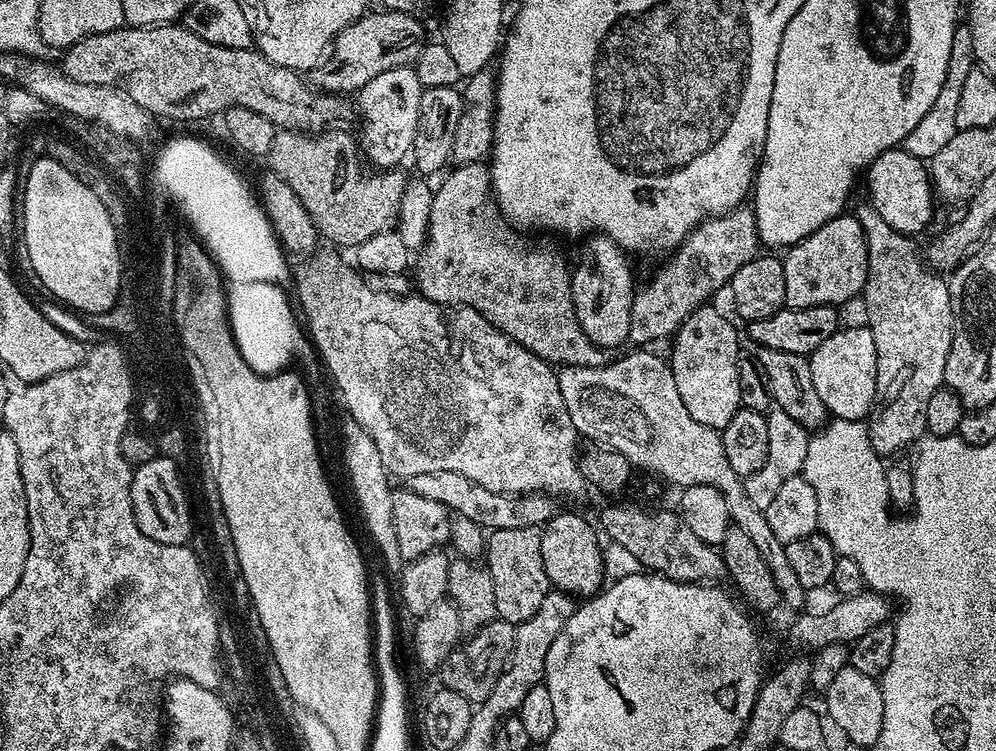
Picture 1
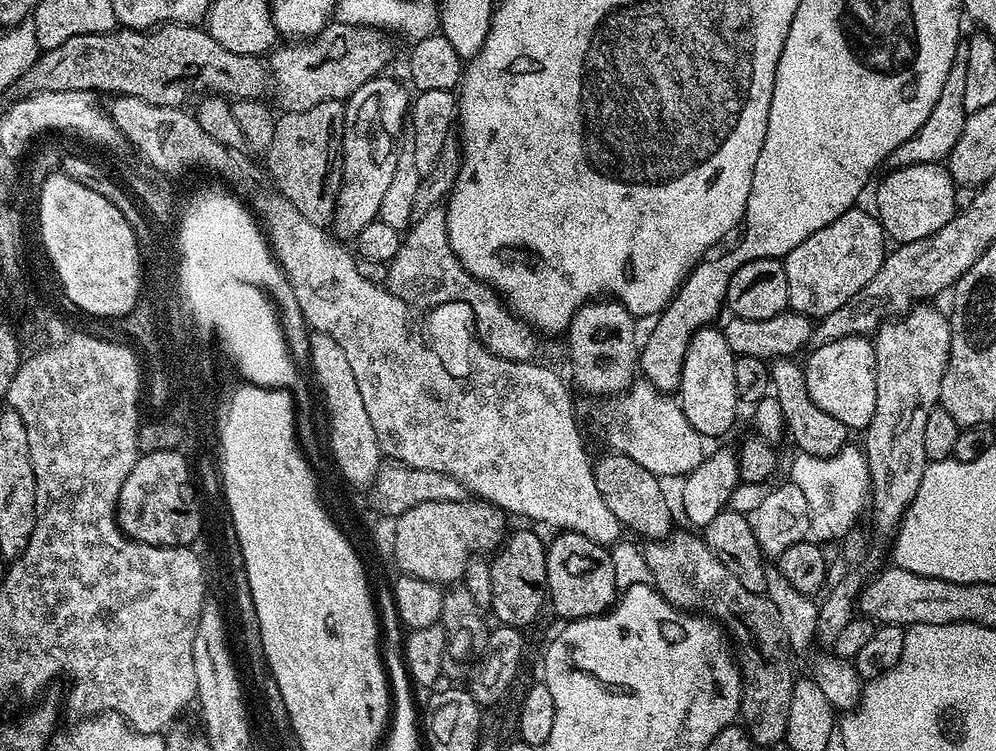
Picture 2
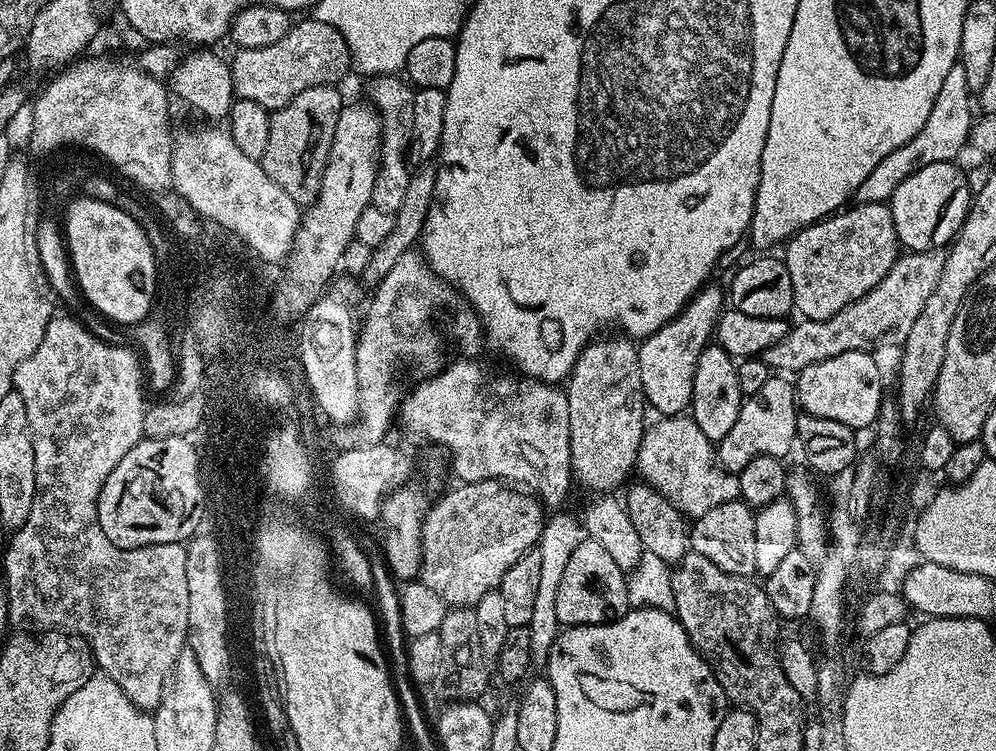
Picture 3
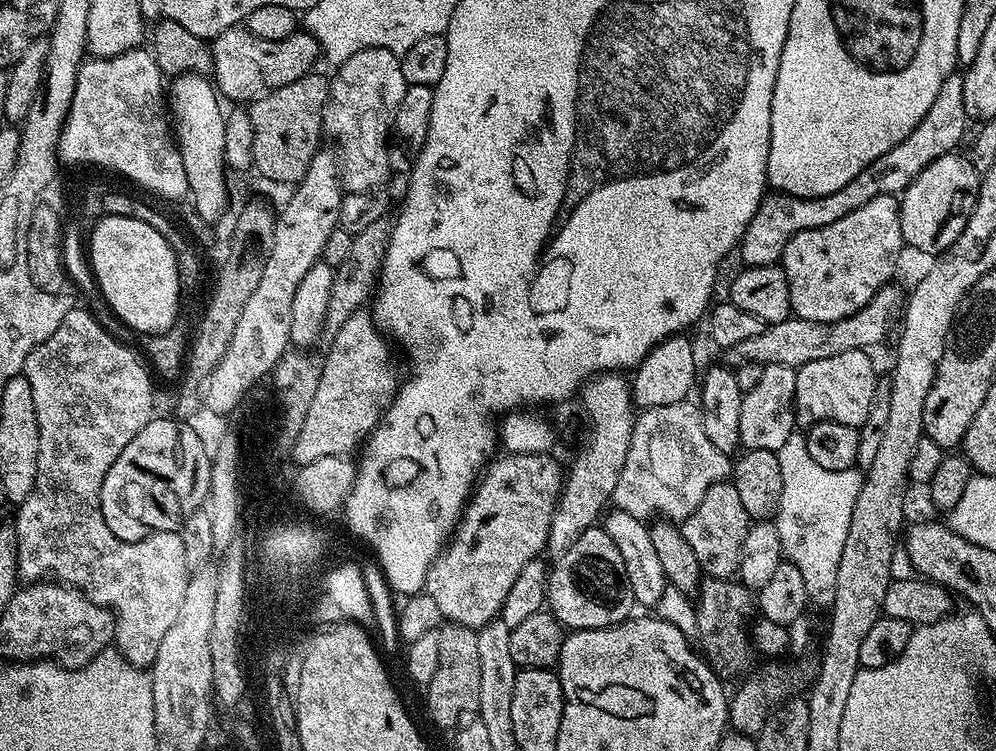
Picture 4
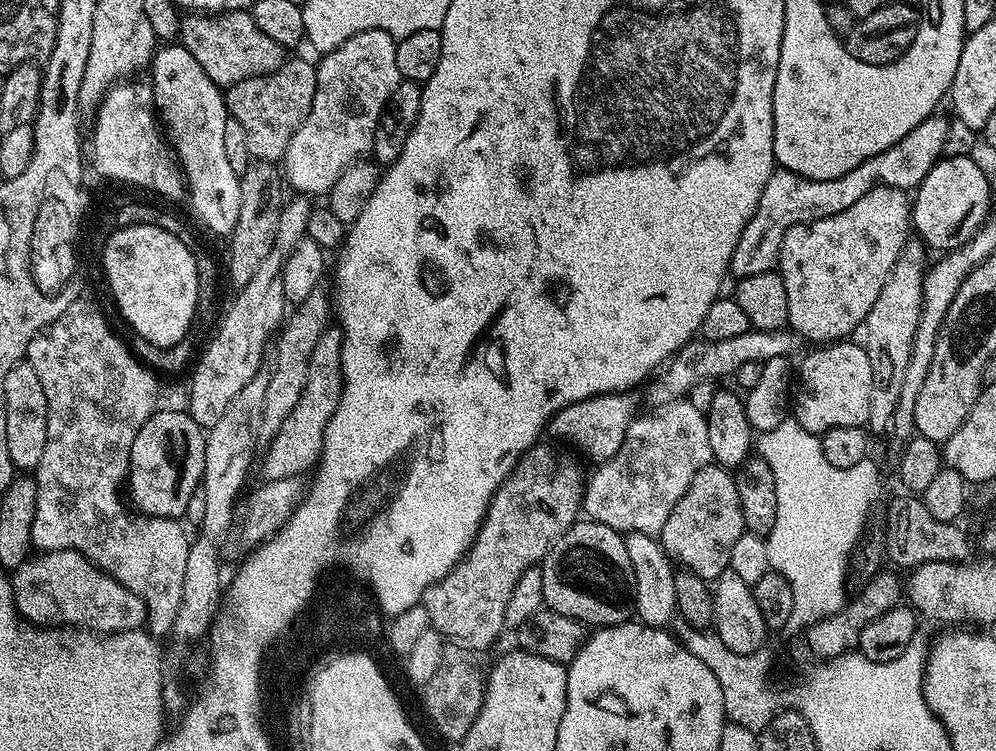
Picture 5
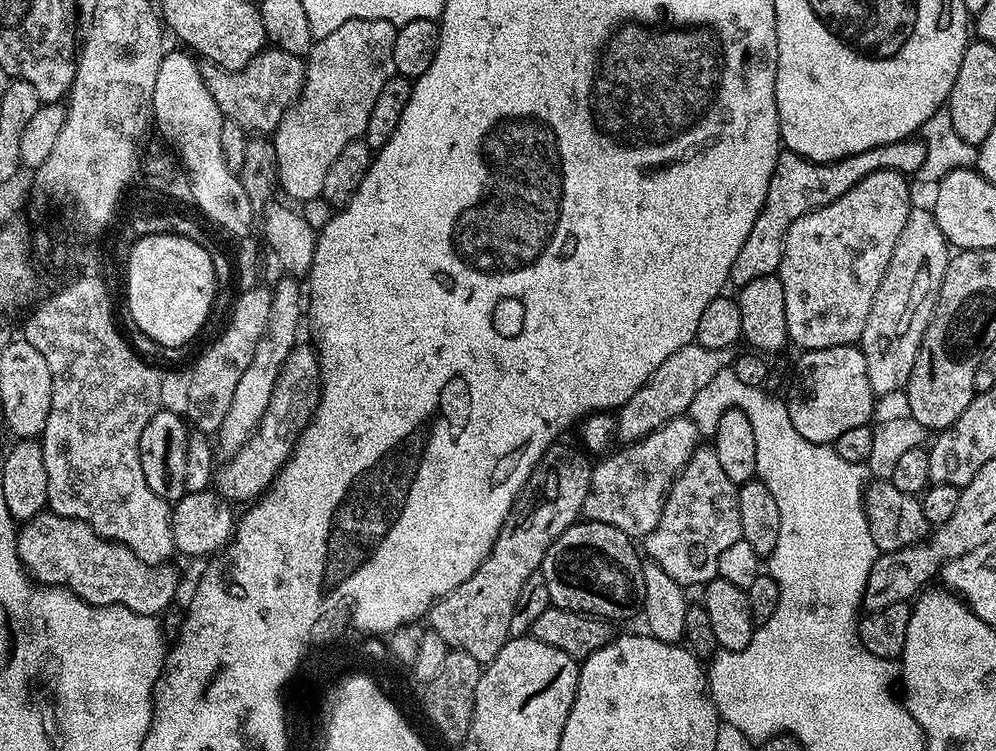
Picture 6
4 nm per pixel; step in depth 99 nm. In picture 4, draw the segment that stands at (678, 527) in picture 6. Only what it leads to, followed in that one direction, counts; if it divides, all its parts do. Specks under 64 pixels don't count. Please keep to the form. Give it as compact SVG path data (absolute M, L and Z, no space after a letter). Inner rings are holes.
M723 482L709 488L698 508L679 525L679 530L694 550L701 569L709 577L727 580L740 571L742 544L746 542L749 523L738 490L731 482Z

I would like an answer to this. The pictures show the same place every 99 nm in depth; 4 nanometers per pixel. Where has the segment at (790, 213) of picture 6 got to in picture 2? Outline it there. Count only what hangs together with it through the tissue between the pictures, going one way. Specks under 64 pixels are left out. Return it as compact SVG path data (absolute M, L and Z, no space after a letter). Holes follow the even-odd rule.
M961 42L956 47L956 57L950 66L950 74L942 86L942 94L938 102L934 102L934 110L930 110L930 118L922 122L922 126L898 150L894 150L887 158L889 169L905 168L915 164L939 164L947 161L954 150L958 138L962 137L963 124L966 122L969 112L962 106L962 98L966 98L966 50L967 43Z

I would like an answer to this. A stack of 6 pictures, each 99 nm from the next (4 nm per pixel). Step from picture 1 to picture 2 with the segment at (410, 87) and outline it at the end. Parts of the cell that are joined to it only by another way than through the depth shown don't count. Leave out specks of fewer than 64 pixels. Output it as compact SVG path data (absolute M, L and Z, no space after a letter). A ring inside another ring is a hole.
M386 77L366 82L345 103L344 141L340 143L342 175L334 213L334 229L344 242L355 241L360 231L379 217L382 198L386 198L386 189L402 155L400 130L406 122L410 96L396 81Z

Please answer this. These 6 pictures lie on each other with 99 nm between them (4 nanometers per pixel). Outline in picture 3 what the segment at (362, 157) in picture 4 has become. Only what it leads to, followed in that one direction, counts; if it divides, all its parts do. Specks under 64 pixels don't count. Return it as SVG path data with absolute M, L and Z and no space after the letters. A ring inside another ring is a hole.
M396 74L376 76L368 88L368 96L372 108L379 113L381 124L381 141L378 153L378 168L374 182L374 194L371 207L378 211L395 213L402 206L406 186L410 175L409 165L406 163L406 141L412 134L414 122L414 92L411 87Z

